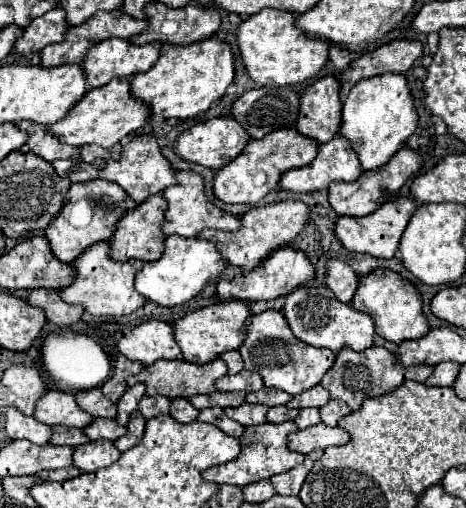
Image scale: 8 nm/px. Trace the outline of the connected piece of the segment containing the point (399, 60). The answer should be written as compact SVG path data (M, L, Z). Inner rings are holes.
M396 39L392 43L380 45L374 51L358 57L356 61L350 63L350 69L346 69L340 75L342 101L348 97L350 89L358 81L370 79L382 73L406 73L420 57L422 57L422 43L410 41L410 39Z

